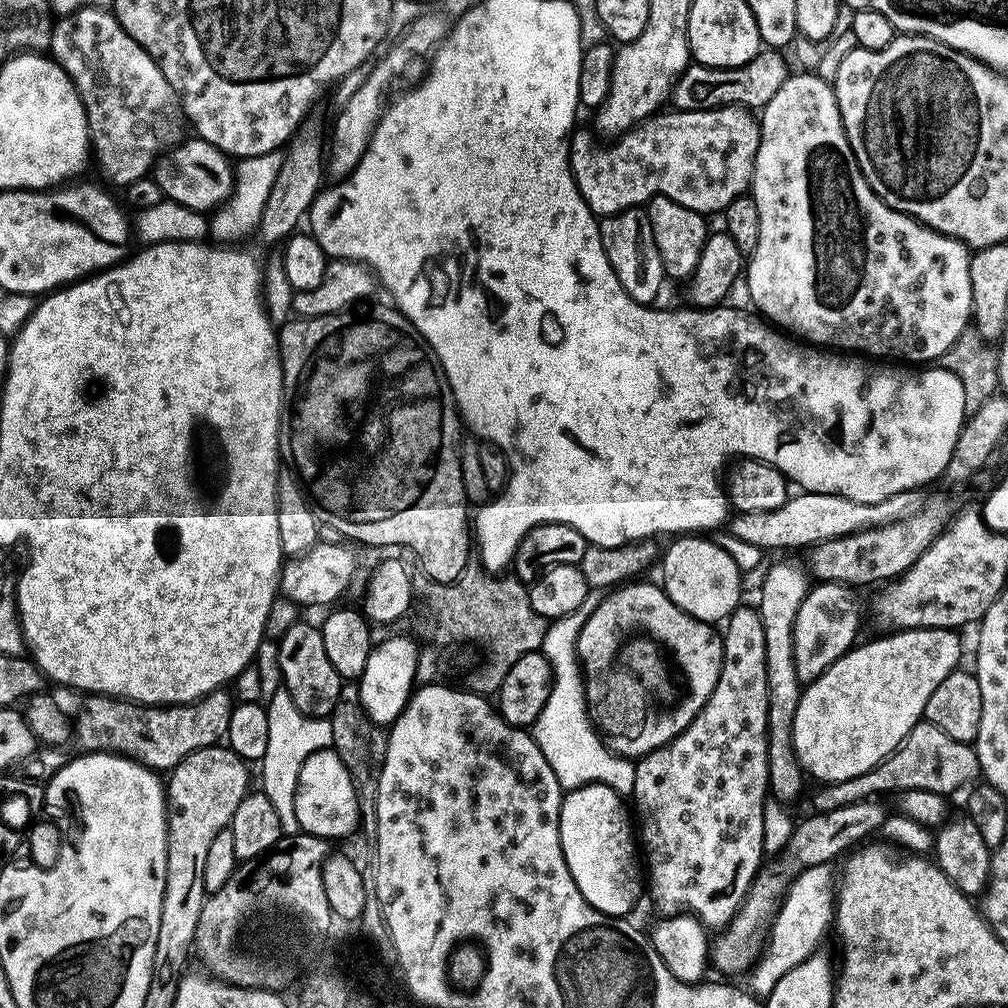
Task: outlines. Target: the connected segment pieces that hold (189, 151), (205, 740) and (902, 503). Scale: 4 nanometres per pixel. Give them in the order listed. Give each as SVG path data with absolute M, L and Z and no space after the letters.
M199 138L191 139L184 140L181 144L173 143L155 161L154 179L167 199L204 214L227 197L234 179L234 168L229 157L210 146L210 142Z
M227 691L209 692L201 700L193 700L191 704L173 704L171 706L149 706L137 704L135 700L121 700L115 696L88 694L83 697L80 709L74 714L74 740L81 744L85 753L111 752L117 756L126 756L129 760L137 760L153 770L171 770L181 764L186 756L197 752L200 748L210 748L216 740L228 731L230 714L234 700L227 696Z
M804 490L801 496L789 495L784 505L777 509L750 510L735 513L728 528L736 540L752 548L804 548L815 546L824 540L838 539L868 528L892 523L906 518L920 508L922 496L919 491L902 490L893 496L886 496L882 502L854 502L851 496L840 496L835 490Z

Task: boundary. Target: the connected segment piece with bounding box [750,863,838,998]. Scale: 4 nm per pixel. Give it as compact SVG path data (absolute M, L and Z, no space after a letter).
M831 863L819 864L818 866L809 866L788 885L787 893L780 905L780 911L776 915L776 921L772 924L772 931L762 957L759 962L751 969L752 976L751 991L757 997L767 998L774 986L778 984L780 978L785 977L790 970L798 966L803 960L815 953L821 946L820 939L823 938L834 924L834 909L836 906L836 897L838 895L838 876L832 873L833 865Z

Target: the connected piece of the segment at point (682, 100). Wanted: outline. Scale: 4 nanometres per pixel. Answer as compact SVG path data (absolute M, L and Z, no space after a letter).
M762 50L750 62L737 68L710 68L704 65L690 64L683 74L677 77L670 97L677 111L721 108L727 104L740 104L744 108L763 110L778 94L782 82L790 75L788 64L784 61L785 53L780 50Z

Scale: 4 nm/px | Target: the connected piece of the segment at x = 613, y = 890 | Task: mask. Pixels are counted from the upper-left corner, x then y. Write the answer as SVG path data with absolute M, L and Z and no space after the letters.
M583 784L581 788L571 789L560 801L560 845L562 854L566 858L566 866L582 898L586 898L586 902L590 902L590 906L594 906L599 912L624 918L640 900L642 860L638 855L634 824L628 821L628 812L620 800L623 800L621 793L615 792L605 784Z

